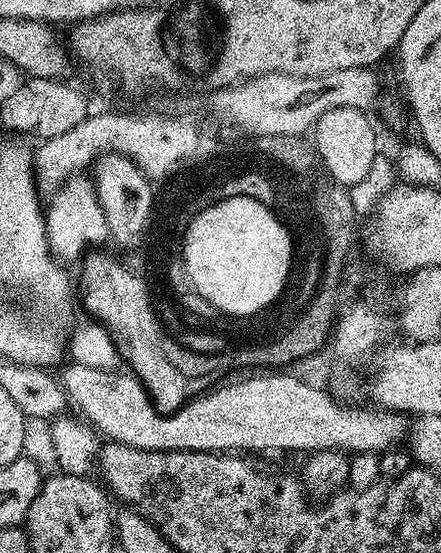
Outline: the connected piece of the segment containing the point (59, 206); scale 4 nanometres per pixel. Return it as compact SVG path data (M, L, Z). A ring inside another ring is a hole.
M88 176L72 177L52 194L53 203L45 209L45 230L49 240L49 252L62 263L80 262L94 247L101 247L110 240L107 215L99 203L97 187Z

